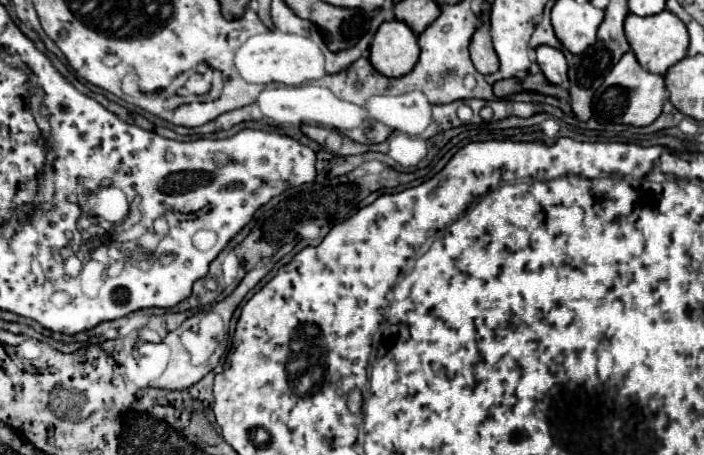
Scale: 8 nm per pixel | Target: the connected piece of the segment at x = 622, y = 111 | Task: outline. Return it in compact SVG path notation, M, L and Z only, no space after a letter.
M628 51L612 67L608 77L602 81L600 89L596 91L594 119L598 123L626 123L626 125L634 125L634 127L650 125L662 113L664 93L666 93L664 77L644 71L640 67L640 63L636 61L634 53Z

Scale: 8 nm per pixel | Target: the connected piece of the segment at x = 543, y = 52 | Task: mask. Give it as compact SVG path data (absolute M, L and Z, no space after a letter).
M540 45L540 47L536 47L536 63L550 83L554 83L554 85L568 83L568 75L566 75L568 63L566 63L566 57L562 55L562 51L548 47L548 45Z

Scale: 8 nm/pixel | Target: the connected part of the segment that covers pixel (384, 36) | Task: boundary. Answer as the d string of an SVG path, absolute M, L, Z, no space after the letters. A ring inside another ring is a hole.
M394 19L378 27L370 47L370 63L378 73L384 77L404 77L414 69L418 55L418 41L408 25Z

